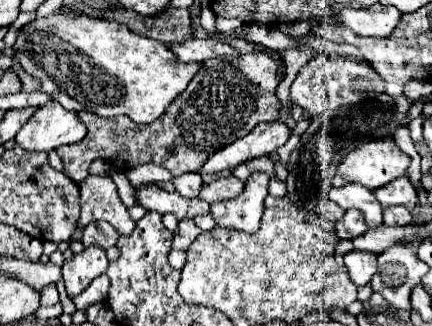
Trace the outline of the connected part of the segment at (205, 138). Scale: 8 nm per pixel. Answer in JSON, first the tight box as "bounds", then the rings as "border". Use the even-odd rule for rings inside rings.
{"bounds":[57,52,281,184],"border":[[[265,52],[241,54],[231,60],[213,58],[201,64],[197,76],[159,122],[137,125],[127,116],[101,118],[93,112],[79,112],[81,122],[85,122],[89,130],[85,140],[57,148],[57,154],[65,164],[65,174],[69,174],[77,184],[87,178],[89,164],[97,158],[107,160],[121,172],[149,162],[171,168],[173,176],[197,172],[207,162],[207,156],[247,136],[259,122],[273,122],[277,118],[281,110],[281,102],[275,94],[279,82],[281,62]]]}

